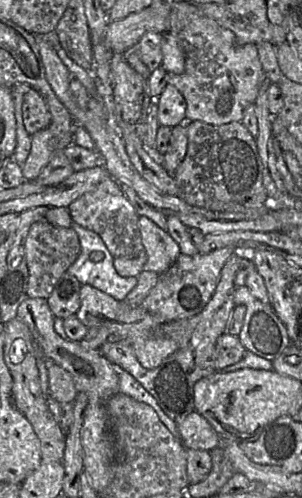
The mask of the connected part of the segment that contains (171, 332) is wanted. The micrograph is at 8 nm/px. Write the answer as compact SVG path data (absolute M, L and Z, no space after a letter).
M244 252L235 253L227 260L221 270L218 284L211 299L198 315L188 319L162 323L153 332L153 336L156 338L171 339L178 344L178 349L157 368L151 370L146 369L140 364L137 358L137 351L144 344L144 339L125 339L119 342L105 342L99 350L100 354L102 354L109 362L130 373L155 398L161 409L176 423L195 412L195 384L202 378L211 376L220 371L215 367L215 344L218 337L225 333L227 321L231 316L233 309L236 307L234 303L234 279L236 273L244 267L245 262L251 262L251 260L248 260L248 257L244 256Z

